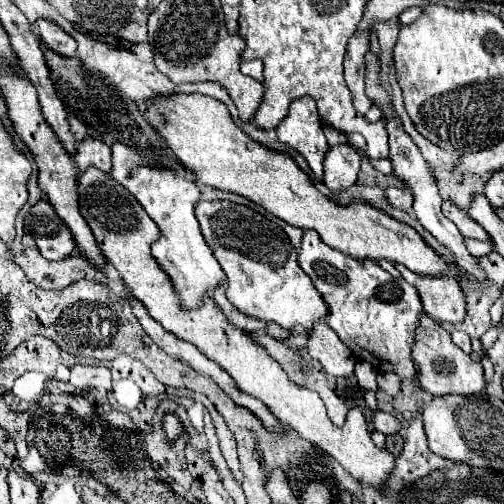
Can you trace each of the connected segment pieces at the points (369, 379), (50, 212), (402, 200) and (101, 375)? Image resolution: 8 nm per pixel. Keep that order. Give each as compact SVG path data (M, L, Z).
M358 360L354 374L356 374L356 378L358 378L358 386L360 386L360 388L364 388L364 390L378 390L378 384L376 384L378 372L376 372L368 362Z
M40 200L24 218L26 232L34 238L46 260L64 260L74 250L72 234L48 200Z
M388 186L384 190L386 194L386 202L398 210L404 212L412 212L412 196L408 196L408 192L404 192L404 188L396 188L396 186Z
M74 366L70 384L74 384L78 390L110 390L110 370L102 366Z

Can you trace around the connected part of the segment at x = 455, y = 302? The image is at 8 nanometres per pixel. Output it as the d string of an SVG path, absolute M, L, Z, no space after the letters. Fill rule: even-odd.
M394 264L406 282L416 286L424 312L436 322L462 322L466 316L466 298L460 284L450 276L424 276Z

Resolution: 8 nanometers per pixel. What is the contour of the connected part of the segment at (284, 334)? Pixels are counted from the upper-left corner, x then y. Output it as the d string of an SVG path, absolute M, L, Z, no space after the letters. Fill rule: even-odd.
M268 324L268 326L266 326L266 334L268 334L270 338L274 338L274 340L280 340L280 342L284 342L284 340L290 338L290 332L288 332L286 328L278 326L278 324Z

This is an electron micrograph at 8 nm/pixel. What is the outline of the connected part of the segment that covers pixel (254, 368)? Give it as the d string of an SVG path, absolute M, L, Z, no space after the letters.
M86 168L78 178L78 194L80 214L94 232L102 254L120 272L120 278L124 280L132 298L140 300L156 322L160 322L174 336L196 344L196 348L200 348L210 360L216 360L224 370L228 370L242 392L248 392L250 396L256 396L258 400L268 404L268 408L272 408L272 414L284 426L292 426L304 440L314 444L324 454L332 456L356 480L382 488L388 474L392 472L394 456L386 448L374 446L362 408L350 408L346 424L342 428L334 426L326 416L322 398L316 392L294 384L280 368L280 364L264 352L262 346L258 346L240 328L226 320L212 298L204 300L204 304L196 312L180 312L180 300L176 300L172 284L164 280L164 274L160 272L160 268L156 268L156 264L152 264L152 256L148 252L152 240L156 240L160 230L144 212L144 208L140 208L138 200L110 174L100 172L98 168Z

